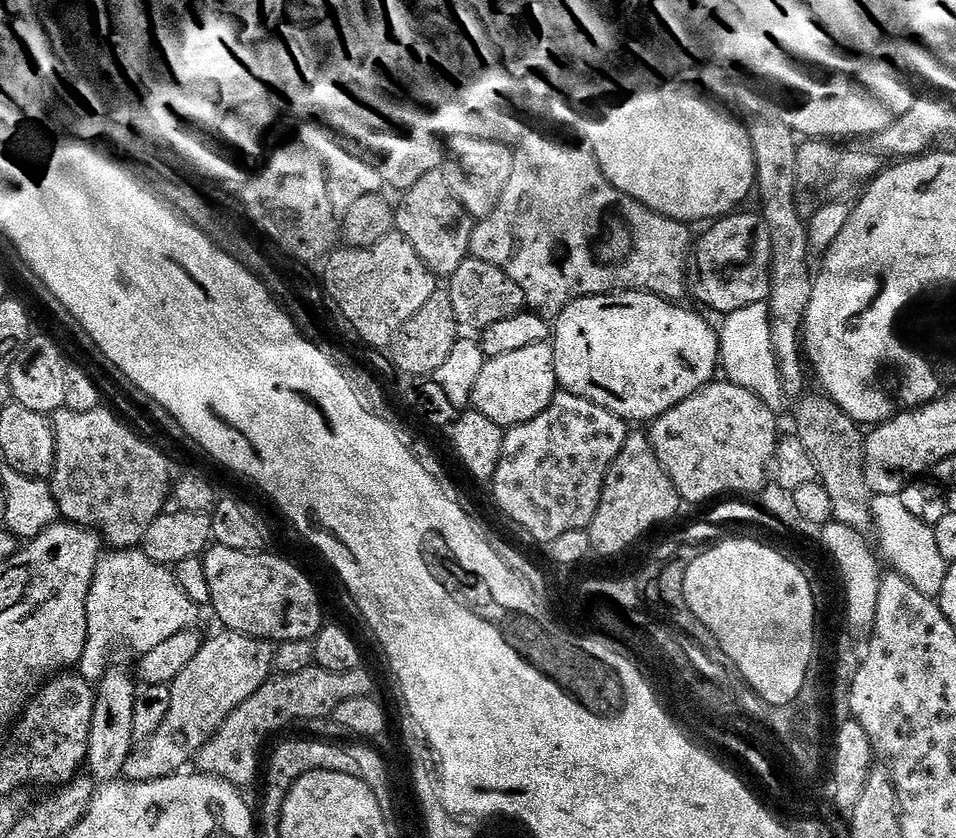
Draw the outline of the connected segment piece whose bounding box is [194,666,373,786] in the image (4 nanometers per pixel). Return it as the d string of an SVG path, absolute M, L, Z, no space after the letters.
M317 666L303 668L297 672L286 672L273 675L265 682L260 689L246 702L242 702L234 711L220 723L220 727L200 745L194 756L194 764L199 771L209 775L217 776L219 780L224 780L228 785L241 786L248 784L256 776L256 767L261 767L262 760L259 760L260 747L264 744L267 736L272 736L283 724L288 724L291 720L320 720L323 716L331 717L335 713L336 707L350 698L367 696L373 690L372 676L361 666L344 673L332 673L330 670Z

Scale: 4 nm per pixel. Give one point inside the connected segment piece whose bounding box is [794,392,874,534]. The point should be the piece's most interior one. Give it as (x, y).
(835, 442)

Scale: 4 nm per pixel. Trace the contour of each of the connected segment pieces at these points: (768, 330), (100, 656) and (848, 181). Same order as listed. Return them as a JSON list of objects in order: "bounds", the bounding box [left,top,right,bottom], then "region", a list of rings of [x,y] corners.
[{"bounds":[720,302,786,411],"region":[[[766,302],[755,303],[729,313],[720,326],[721,367],[731,383],[750,390],[755,396],[762,398],[769,409],[781,411],[786,398],[781,390],[778,374],[777,354],[774,348],[772,318]]]},{"bounds":[82,550,197,673],"region":[[[108,550],[101,555],[96,569],[92,572],[92,581],[88,584],[88,595],[84,598],[84,617],[86,618],[86,646],[82,668],[85,673],[105,671],[109,663],[108,655],[112,647],[121,640],[129,644],[136,654],[141,654],[165,642],[174,634],[191,629],[196,623],[197,605],[178,586],[175,575],[165,565],[146,558],[142,550]]]},{"bounds":[796,138,882,218],"region":[[[808,138],[798,150],[798,190],[796,204],[805,218],[830,200],[844,200],[857,188],[872,183],[882,171],[882,160],[877,153],[864,148],[847,148],[847,143],[832,138]]]}]

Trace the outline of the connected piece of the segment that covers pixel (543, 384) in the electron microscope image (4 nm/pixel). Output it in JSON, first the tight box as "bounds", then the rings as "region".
{"bounds":[475,343,559,428],"region":[[[535,343],[523,350],[488,358],[475,391],[475,411],[503,428],[525,424],[550,404],[559,389],[551,343]]]}

